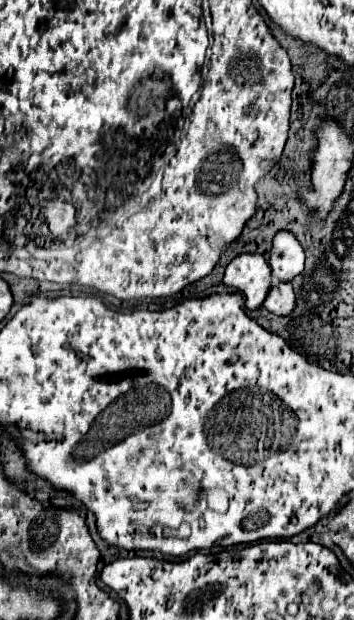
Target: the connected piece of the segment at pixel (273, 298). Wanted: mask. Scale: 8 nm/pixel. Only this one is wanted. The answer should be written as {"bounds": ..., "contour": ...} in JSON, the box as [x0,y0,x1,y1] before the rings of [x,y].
{"bounds":[263,282,295,316],"contour":[[[279,282],[279,284],[271,286],[271,290],[269,290],[263,306],[269,312],[275,312],[279,316],[291,314],[291,310],[295,308],[295,292],[293,292],[291,282]]]}

